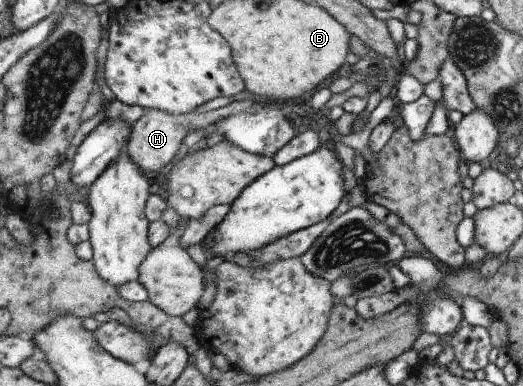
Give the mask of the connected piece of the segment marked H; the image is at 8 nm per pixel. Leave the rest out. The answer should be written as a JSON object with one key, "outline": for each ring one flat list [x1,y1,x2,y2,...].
{"outline":[[247,99,230,102,212,111,188,115,172,115,170,112,147,108,141,119,133,126,133,133,129,138,128,154,133,156,146,174,156,179,171,167,175,159,178,159,180,146,185,142,189,132,199,128,212,129,214,124,220,120,241,113,251,106,252,103]]}

